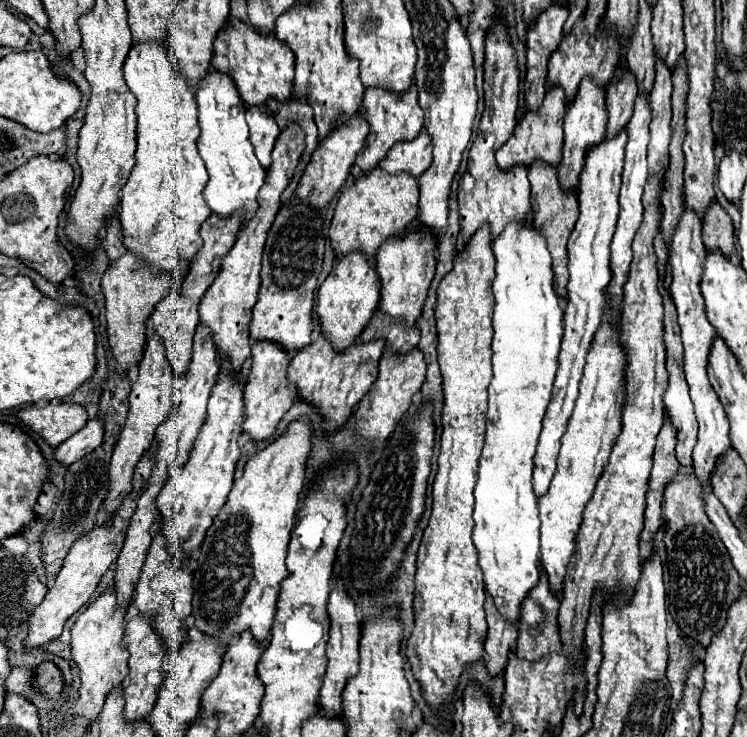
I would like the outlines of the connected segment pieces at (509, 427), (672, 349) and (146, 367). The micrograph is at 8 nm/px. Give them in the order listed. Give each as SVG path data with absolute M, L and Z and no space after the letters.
M532 214L506 224L492 248L496 256L496 278L492 282L496 298L492 320L494 380L488 388L488 430L474 488L476 526L472 538L486 590L492 594L500 614L516 622L520 602L538 582L540 516L532 488L532 460L550 402L564 330L562 308L552 288L552 256L546 236L534 226Z
M664 300L664 308L666 308L666 316L664 316L664 328L666 328L666 334L664 334L664 344L666 344L666 364L668 364L668 390L666 390L666 396L664 396L664 402L666 402L666 416L670 418L672 426L676 428L676 438L678 438L678 444L676 444L676 458L682 466L692 466L692 450L696 446L696 432L698 432L698 422L696 422L696 416L694 416L694 406L692 406L692 400L690 400L690 394L688 394L688 384L684 380L684 370L682 370L682 342L680 342L680 326L678 326L678 320L676 320L676 308L674 308L674 302L672 300Z
M150 332L146 344L144 344L144 352L142 352L142 360L138 362L138 376L136 382L132 384L132 394L130 394L130 412L126 418L126 424L120 432L118 444L114 448L112 454L112 462L110 462L110 492L104 500L104 506L108 510L108 518L110 514L122 504L124 496L132 492L132 476L136 470L138 460L142 458L144 450L152 444L156 428L168 418L168 414L174 408L172 396L174 392L182 386L184 376L176 378L176 374L172 372L172 366L168 364L168 356L166 356L166 348L164 348L164 340L156 334Z

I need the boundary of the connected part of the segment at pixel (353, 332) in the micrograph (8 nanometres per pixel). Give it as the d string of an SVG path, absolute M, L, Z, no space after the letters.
M354 250L348 256L334 262L332 272L318 288L318 306L316 306L322 334L330 338L334 350L344 350L362 334L378 302L380 302L380 276L372 260L364 252Z

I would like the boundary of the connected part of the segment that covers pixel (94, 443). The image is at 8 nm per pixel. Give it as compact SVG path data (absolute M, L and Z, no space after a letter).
M94 418L80 432L70 436L64 444L56 448L56 458L62 464L70 466L82 456L90 454L94 448L98 448L102 444L102 438L104 438L104 420Z

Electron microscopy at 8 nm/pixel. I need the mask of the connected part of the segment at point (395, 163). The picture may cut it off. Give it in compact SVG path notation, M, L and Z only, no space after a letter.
M422 130L414 140L402 140L394 144L386 158L380 162L380 168L384 168L390 174L396 172L410 172L412 176L422 176L428 166L432 164L432 138L426 130Z

